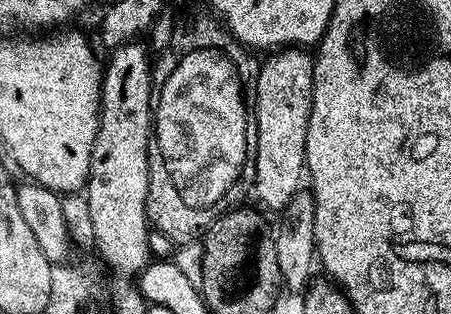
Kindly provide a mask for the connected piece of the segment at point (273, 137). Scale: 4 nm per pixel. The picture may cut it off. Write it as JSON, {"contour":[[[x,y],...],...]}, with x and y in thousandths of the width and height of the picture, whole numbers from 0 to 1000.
{"contour":[[[645,146],[594,175],[601,182],[581,194],[565,245],[570,283],[557,293],[557,382],[565,398],[565,468],[557,484],[565,554],[557,599],[579,634],[576,659],[599,662],[608,682],[645,643],[681,548],[676,455],[694,322],[696,188],[676,166],[683,162]]]}

